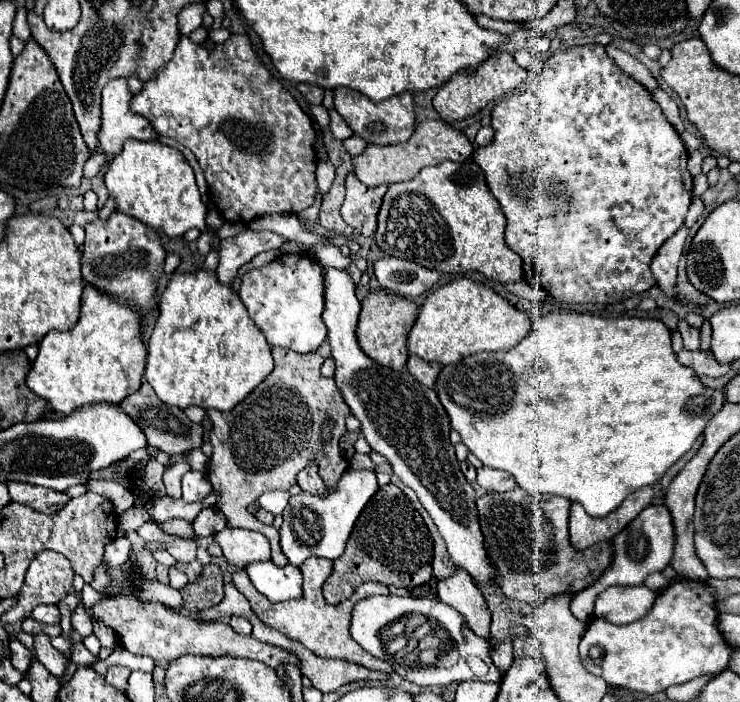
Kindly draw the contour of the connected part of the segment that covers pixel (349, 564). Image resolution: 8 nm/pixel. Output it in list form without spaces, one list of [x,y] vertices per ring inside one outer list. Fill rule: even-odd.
[[[387,484],[381,486],[363,508],[343,556],[333,562],[333,574],[323,584],[323,596],[329,604],[339,604],[347,600],[359,584],[371,580],[401,588],[423,586],[431,580],[431,562],[433,538],[421,514],[409,502],[403,490],[399,490],[395,484]]]

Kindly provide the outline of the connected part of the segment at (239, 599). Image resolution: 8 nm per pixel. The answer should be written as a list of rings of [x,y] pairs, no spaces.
[[[227,584],[225,586],[225,598],[221,600],[221,604],[217,604],[217,608],[209,608],[201,612],[201,620],[215,620],[215,618],[223,618],[223,616],[243,616],[247,612],[247,598],[233,586]]]

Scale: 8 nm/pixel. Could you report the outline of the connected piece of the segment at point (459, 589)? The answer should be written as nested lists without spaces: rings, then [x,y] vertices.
[[[457,570],[451,578],[439,582],[437,588],[441,602],[453,606],[477,636],[489,638],[491,612],[485,604],[481,590],[473,584],[467,572]]]

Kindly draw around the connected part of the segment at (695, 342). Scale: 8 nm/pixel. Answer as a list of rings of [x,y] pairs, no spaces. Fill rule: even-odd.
[[[681,320],[677,330],[679,330],[679,334],[683,338],[683,346],[687,350],[699,350],[699,346],[701,346],[701,334],[699,334],[697,328],[691,328],[685,320]]]

